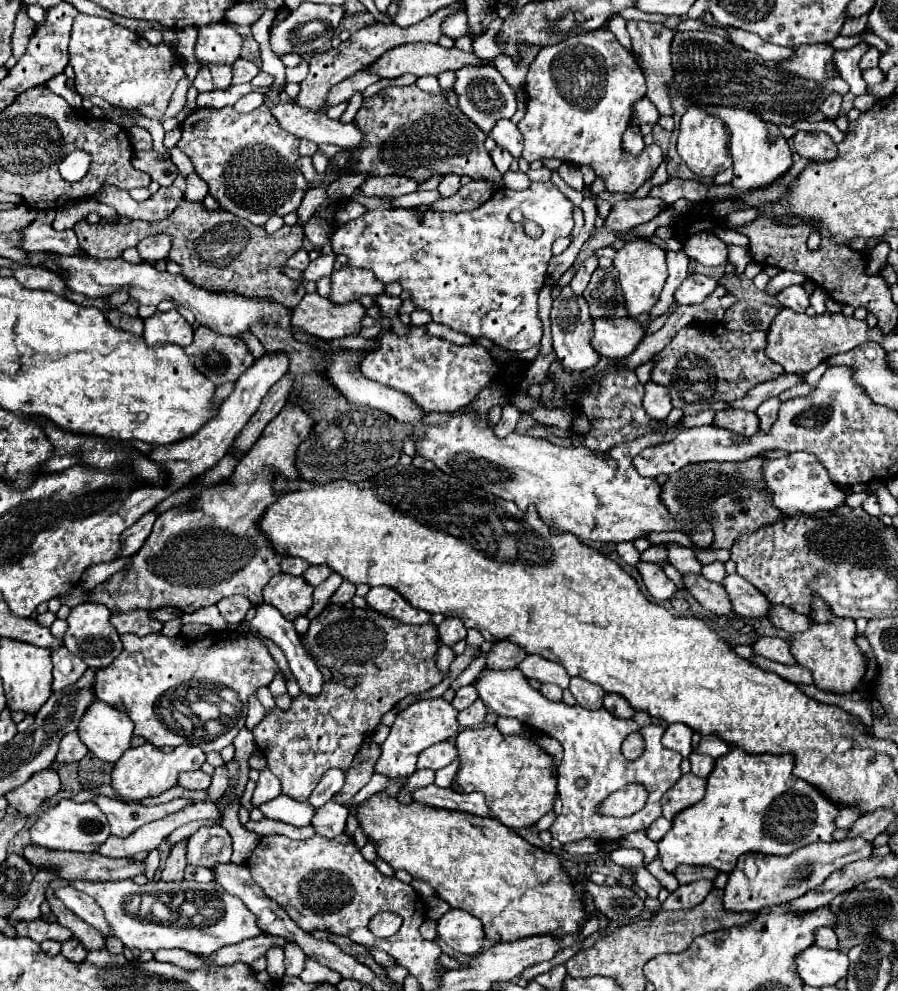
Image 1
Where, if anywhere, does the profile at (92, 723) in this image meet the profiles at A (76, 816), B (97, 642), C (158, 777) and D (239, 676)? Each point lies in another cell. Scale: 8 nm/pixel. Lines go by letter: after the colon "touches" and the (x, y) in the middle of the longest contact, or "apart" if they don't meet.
A: apart
B: apart
C: touches (122, 754)
D: touches (121, 711)

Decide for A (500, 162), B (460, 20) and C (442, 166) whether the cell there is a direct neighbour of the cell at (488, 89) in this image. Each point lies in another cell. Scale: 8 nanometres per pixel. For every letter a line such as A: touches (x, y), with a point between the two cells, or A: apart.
A: apart
B: apart
C: touches (472, 121)

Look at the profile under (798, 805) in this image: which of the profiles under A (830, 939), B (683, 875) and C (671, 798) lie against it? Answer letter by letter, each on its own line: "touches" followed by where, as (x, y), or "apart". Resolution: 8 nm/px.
A: apart
B: touches (695, 865)
C: touches (693, 804)

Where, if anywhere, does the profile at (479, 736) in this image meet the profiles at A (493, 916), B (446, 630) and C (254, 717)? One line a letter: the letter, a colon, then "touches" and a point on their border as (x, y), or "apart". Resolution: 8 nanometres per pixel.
A: touches (503, 824)
B: apart
C: apart

